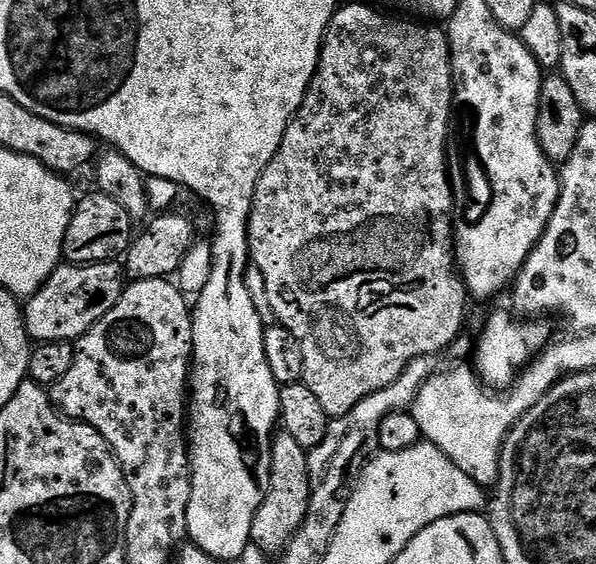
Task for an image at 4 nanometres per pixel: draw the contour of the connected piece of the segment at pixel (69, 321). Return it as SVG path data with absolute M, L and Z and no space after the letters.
M118 261L60 264L40 290L26 299L23 323L27 325L27 337L36 343L74 343L114 308L124 289L125 271Z

